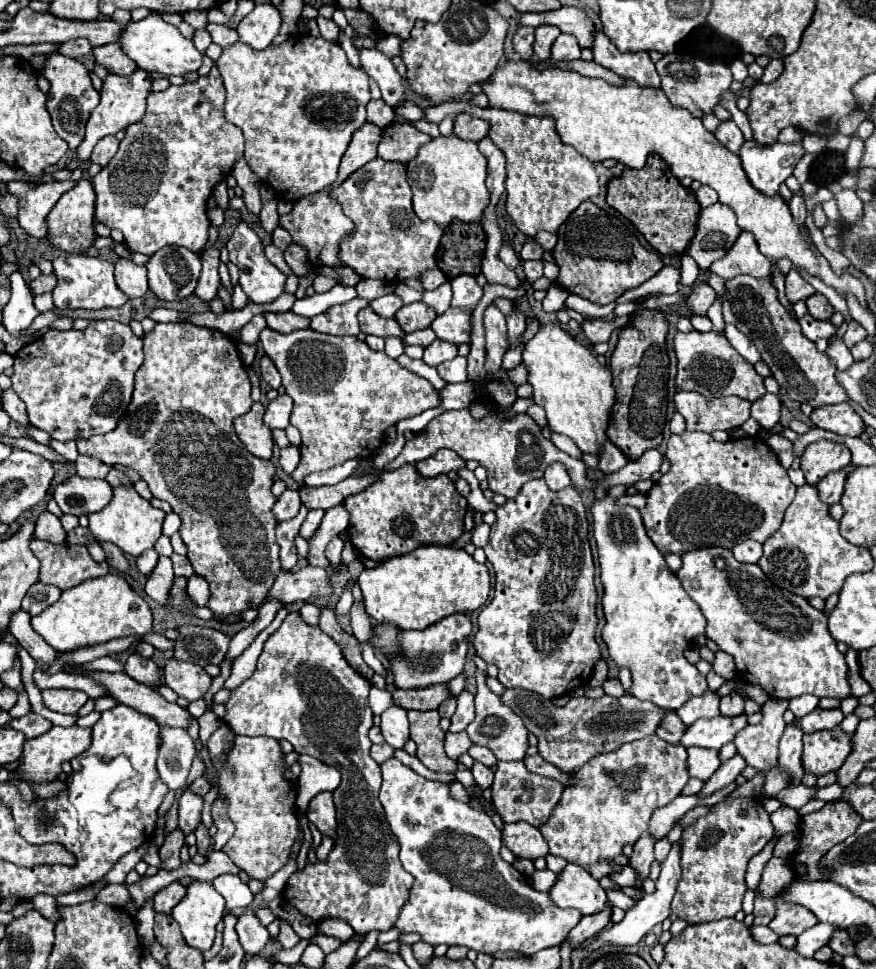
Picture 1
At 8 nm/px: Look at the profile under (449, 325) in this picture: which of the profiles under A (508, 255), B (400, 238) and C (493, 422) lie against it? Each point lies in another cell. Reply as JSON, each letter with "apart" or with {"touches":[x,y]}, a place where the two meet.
{"A":"apart","B":"apart","C":"apart"}

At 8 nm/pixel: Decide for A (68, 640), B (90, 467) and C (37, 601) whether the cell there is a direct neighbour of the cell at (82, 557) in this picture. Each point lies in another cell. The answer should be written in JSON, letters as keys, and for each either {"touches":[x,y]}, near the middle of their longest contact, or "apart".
{"A":{"touches":[88,579]},"B":"apart","C":{"touches":[51,584]}}

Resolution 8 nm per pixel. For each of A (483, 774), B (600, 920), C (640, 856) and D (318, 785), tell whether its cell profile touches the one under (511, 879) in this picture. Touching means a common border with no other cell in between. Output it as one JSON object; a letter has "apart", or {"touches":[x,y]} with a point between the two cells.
{"A":"apart","B":{"touches":[573,926]},"C":"apart","D":"apart"}

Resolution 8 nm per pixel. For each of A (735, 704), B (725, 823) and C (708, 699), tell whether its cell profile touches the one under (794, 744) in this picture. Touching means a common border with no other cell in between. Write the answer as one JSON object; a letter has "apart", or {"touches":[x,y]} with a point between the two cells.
{"A":"apart","B":"apart","C":"apart"}

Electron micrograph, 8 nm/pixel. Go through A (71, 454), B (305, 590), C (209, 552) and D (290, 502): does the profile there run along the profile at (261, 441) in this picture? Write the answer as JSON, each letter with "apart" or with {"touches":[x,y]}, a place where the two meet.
{"A":"apart","B":"apart","C":{"touches":[241,440]},"D":"apart"}

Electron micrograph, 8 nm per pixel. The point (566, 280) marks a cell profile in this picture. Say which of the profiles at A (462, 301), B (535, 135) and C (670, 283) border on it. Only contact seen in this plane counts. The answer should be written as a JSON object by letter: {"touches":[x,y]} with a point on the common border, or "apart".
{"A":"apart","B":{"touches":[571,213]},"C":{"touches":[639,285]}}

